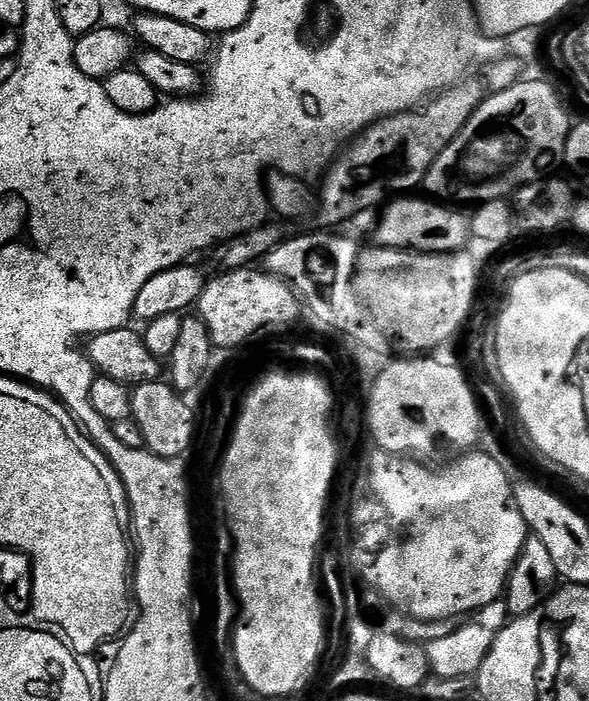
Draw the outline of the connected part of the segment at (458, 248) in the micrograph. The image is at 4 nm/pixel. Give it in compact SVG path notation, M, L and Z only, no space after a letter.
M396 198L391 201L379 213L379 224L374 231L374 239L377 245L385 248L398 248L401 250L411 250L414 252L427 252L433 256L446 256L449 252L463 252L468 248L468 240L473 239L472 225L467 215L463 216L463 211L452 206L445 206L440 202L433 202L431 199L412 200L416 198Z

